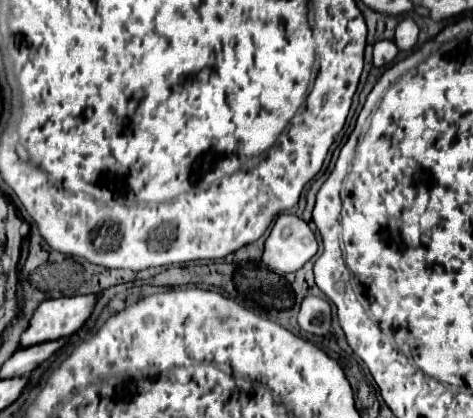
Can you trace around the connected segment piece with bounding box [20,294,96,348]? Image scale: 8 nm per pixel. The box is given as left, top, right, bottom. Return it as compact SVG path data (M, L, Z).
M72 296L44 300L32 314L28 328L20 336L20 348L72 336L92 314L96 296Z

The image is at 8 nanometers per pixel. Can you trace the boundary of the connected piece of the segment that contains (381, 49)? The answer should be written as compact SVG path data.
M380 40L374 44L374 66L382 68L384 64L392 62L396 58L396 44L392 40Z

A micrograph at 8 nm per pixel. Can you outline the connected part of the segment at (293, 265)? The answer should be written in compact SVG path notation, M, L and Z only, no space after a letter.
M280 214L264 244L264 264L274 272L300 270L318 250L314 232L294 214Z

